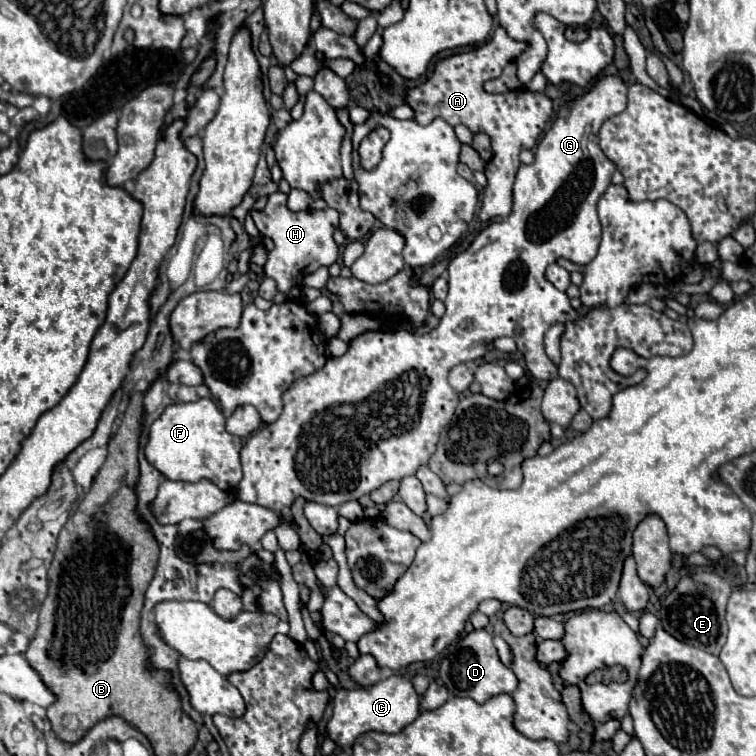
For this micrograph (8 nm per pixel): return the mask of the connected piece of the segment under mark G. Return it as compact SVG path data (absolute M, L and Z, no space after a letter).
M601 77L595 87L585 93L581 99L573 101L573 103L565 103L555 119L555 123L551 125L551 129L543 135L543 139L539 141L537 149L535 149L535 163L525 167L521 165L517 177L515 177L515 185L513 185L513 211L511 215L505 219L505 221L491 222L489 227L485 231L481 231L475 241L471 243L471 247L467 251L463 251L461 255L457 255L449 267L447 267L447 273L449 273L449 293L447 293L447 299L445 299L445 315L441 317L439 325L425 333L425 335L413 335L409 333L407 329L397 329L397 331L367 331L359 337L355 337L351 343L349 343L349 351L341 357L331 357L323 369L315 371L313 375L307 375L299 381L295 381L283 395L283 413L281 417L271 423L271 425L265 425L263 429L255 431L253 435L249 435L249 439L245 441L243 449L241 449L241 463L243 463L243 479L235 491L235 497L245 501L245 503L255 503L255 505L263 505L267 509L273 509L277 513L287 513L287 509L291 507L291 503L297 499L297 497L303 497L307 501L315 501L315 503L321 503L321 505L329 505L329 507L339 507L347 501L353 501L353 499L359 499L361 495L367 495L371 491L375 491L377 487L381 487L383 483L391 481L391 479L403 479L407 475L415 475L417 467L419 465L427 465L429 457L435 453L435 445L439 441L439 435L443 431L443 427L451 421L455 409L457 409L457 403L459 403L459 397L455 393L455 389L451 389L451 385L447 383L447 375L449 371L455 367L455 365L461 365L461 363L467 363L467 361L475 361L479 357L483 357L487 353L487 345L499 337L511 337L515 343L517 343L517 349L523 353L525 357L525 365L529 369L529 373L539 379L539 381L553 381L557 379L557 367L551 363L551 359L547 357L545 353L545 347L543 347L543 337L545 337L545 331L555 325L555 323L565 323L565 321L573 321L579 317L579 313L571 307L569 303L569 297L567 293L563 291L557 291L557 287L551 287L551 283L545 279L545 269L555 263L559 257L565 257L577 265L587 265L595 253L597 253L597 247L599 247L599 241L601 241L601 223L599 223L599 217L597 217L597 201L599 197L605 193L605 189L609 187L611 183L611 175L613 171L617 169L613 161L609 161L605 157L605 153L601 151L599 147L599 129L601 125L621 113L623 109L627 107L627 85L619 79L619 77Z

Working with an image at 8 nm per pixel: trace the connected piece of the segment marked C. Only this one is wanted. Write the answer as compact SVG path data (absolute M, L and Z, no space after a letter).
M391 675L373 687L359 689L339 689L333 699L333 717L327 723L327 735L331 741L343 749L351 747L355 739L367 731L379 733L399 733L419 715L419 695L413 689L413 683L403 675Z

